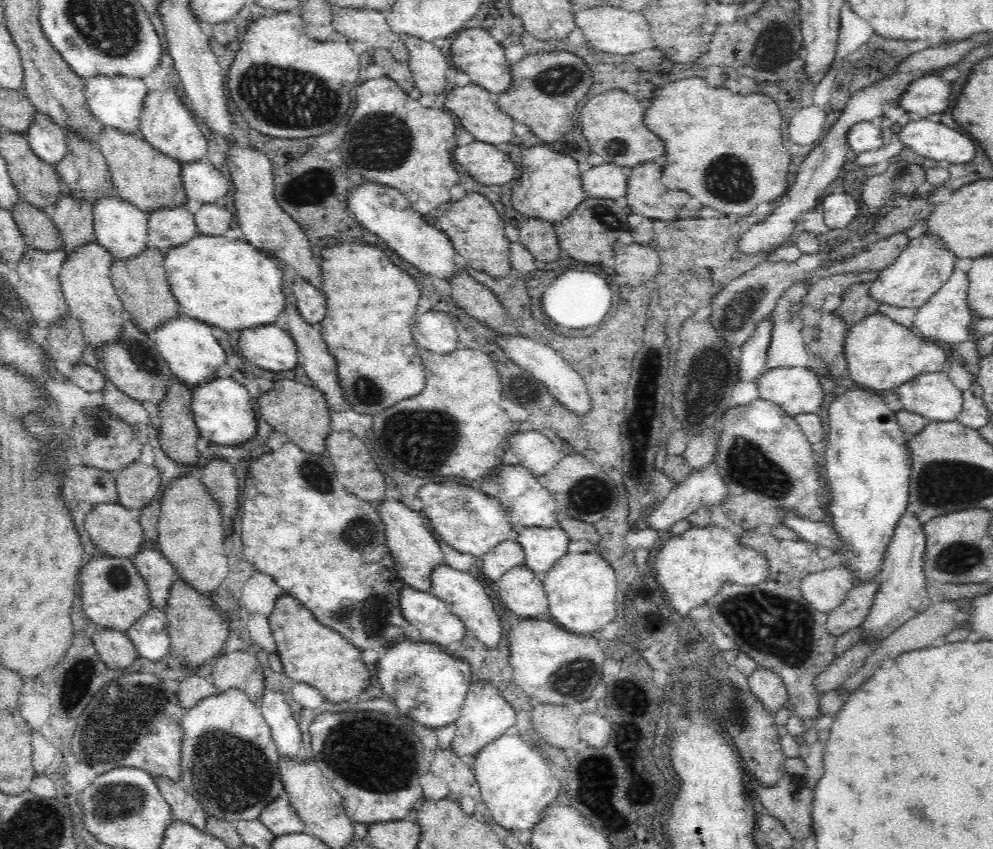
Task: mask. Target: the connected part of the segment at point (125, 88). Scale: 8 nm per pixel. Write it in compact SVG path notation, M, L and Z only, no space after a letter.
M96 74L86 78L85 83L86 102L97 120L124 132L140 132L140 114L144 98L149 92L141 78L130 78L119 74Z

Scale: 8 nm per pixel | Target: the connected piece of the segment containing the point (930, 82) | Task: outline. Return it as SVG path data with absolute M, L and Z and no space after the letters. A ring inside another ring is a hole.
M934 74L912 80L899 99L898 106L908 114L928 118L930 114L943 113L952 102L952 85Z

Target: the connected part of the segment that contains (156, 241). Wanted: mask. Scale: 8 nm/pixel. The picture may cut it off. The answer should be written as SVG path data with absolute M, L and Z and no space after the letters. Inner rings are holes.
M187 202L178 206L160 206L148 212L147 244L168 254L172 246L192 240L198 233L195 214Z

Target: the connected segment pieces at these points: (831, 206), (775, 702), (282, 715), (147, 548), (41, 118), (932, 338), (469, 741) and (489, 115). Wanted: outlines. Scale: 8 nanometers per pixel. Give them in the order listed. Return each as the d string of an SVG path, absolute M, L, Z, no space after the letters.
M847 193L830 194L822 200L818 208L824 210L825 223L830 229L844 228L858 214L860 205Z
M758 667L747 679L749 692L758 697L758 701L771 715L775 716L789 700L787 690L778 673Z
M264 686L259 703L261 713L270 727L279 754L286 754L292 758L303 758L308 755L308 749L303 744L302 731L288 706L287 699L288 695L283 687Z
M145 539L132 559L136 569L147 582L151 604L165 610L170 586L177 577L172 564L160 552L157 544Z
M34 110L24 135L34 154L53 166L68 152L65 129L58 126L52 117L44 114L42 110Z
M955 270L942 286L940 292L936 292L927 304L924 304L915 316L913 325L910 328L915 334L926 341L947 345L954 342L966 342L969 336L969 325L971 324L971 310L967 302L968 296L968 273L962 270Z
M480 680L469 686L460 718L456 719L457 731L451 742L453 751L457 754L475 756L494 738L504 734L516 722L516 711L504 698L501 690L490 680Z
M472 82L468 86L455 87L446 94L444 106L450 113L454 112L460 118L461 126L478 142L496 146L510 142L514 136L513 118L502 112L494 102L490 102L490 93L485 88Z

